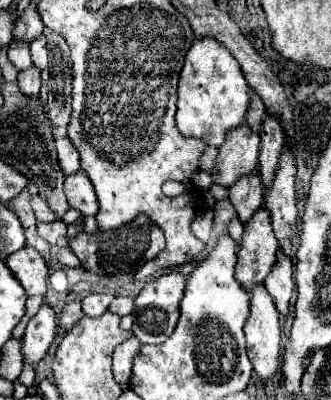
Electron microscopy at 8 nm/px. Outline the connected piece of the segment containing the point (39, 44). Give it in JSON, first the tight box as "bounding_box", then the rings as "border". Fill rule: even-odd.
{"bounding_box":[31,37,47,71],"border":[[[39,37],[31,43],[31,59],[33,59],[33,65],[43,71],[47,69],[47,49],[45,49],[45,39]]]}

